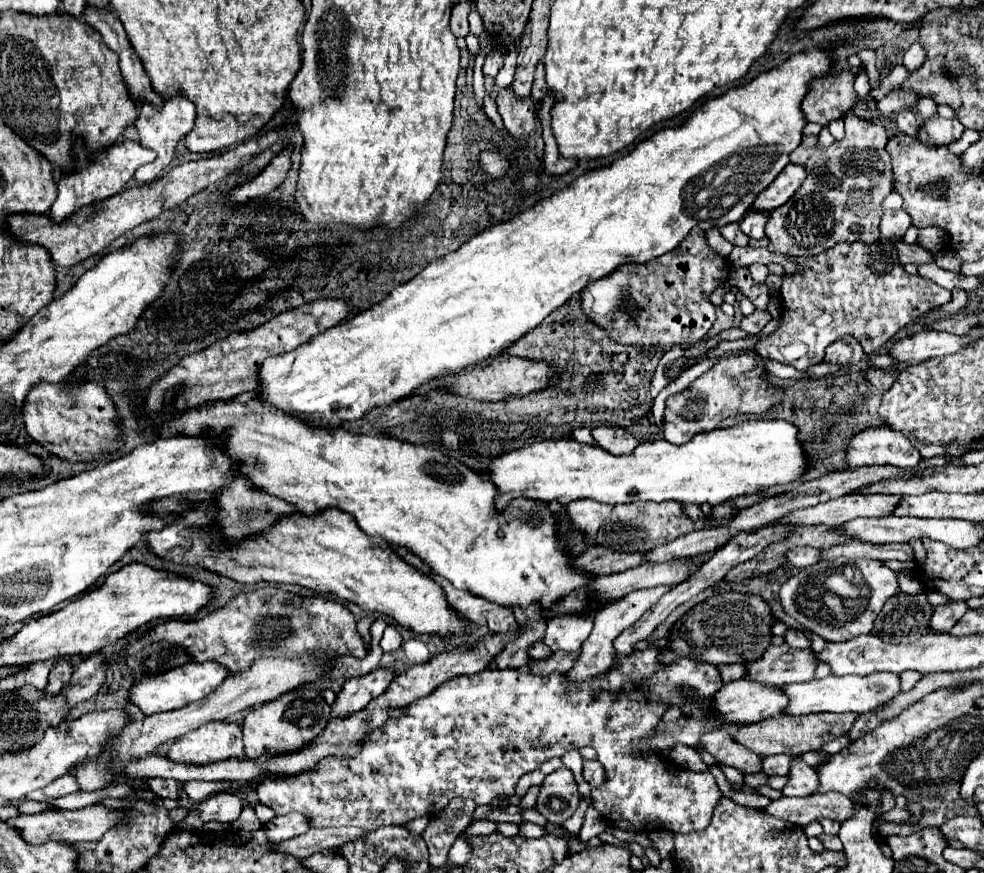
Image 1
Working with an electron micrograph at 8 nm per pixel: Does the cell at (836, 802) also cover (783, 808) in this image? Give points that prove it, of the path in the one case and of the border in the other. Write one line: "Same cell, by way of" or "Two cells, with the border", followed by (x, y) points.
Same cell, by way of (809, 802)

